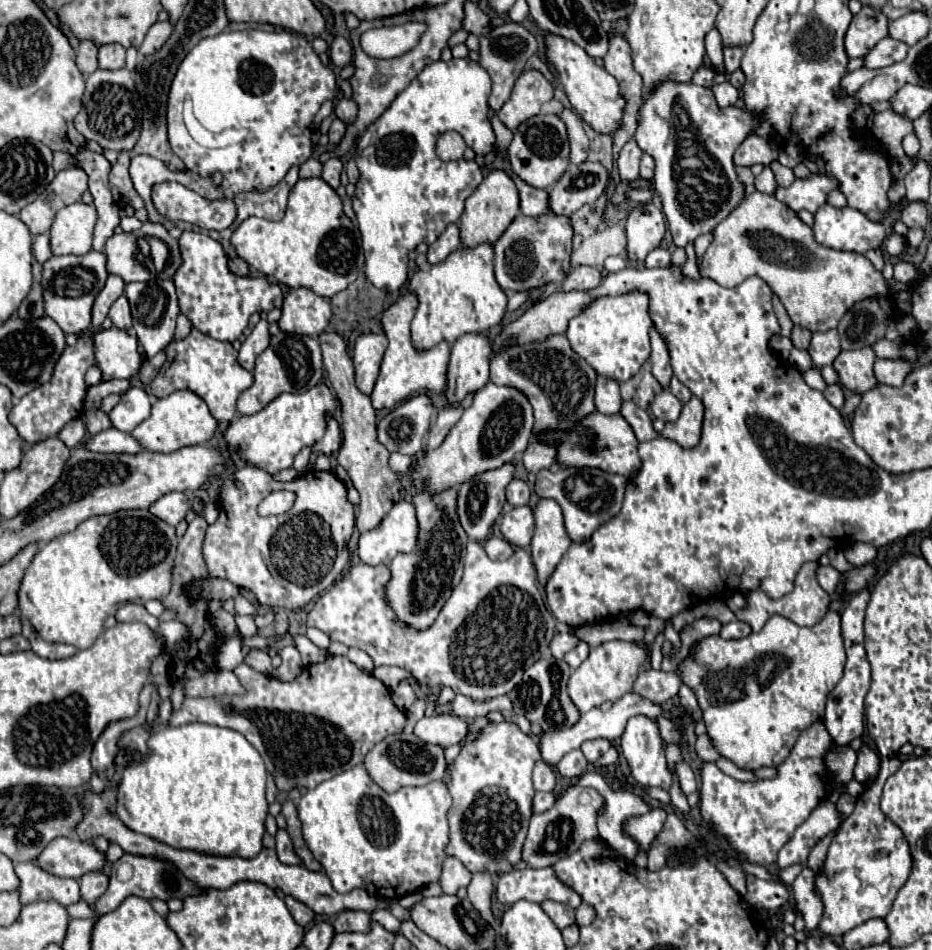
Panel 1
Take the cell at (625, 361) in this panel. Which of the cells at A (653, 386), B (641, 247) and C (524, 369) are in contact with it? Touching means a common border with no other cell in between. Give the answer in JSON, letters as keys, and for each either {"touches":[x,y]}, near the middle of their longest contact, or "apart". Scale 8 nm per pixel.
{"A":{"touches":[634,373]},"B":"apart","C":{"touches":[580,355]}}

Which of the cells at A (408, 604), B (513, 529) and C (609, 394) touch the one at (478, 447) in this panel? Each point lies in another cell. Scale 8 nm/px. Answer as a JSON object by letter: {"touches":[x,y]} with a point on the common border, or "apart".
{"A":{"touches":[436,492]},"B":"apart","C":"apart"}

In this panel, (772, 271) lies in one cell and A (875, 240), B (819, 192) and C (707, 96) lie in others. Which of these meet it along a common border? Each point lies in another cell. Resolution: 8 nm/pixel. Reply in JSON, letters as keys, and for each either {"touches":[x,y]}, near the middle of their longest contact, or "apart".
{"A":{"touches":[832,247]},"B":{"touches":[784,204]},"C":{"touches":[729,213]}}

